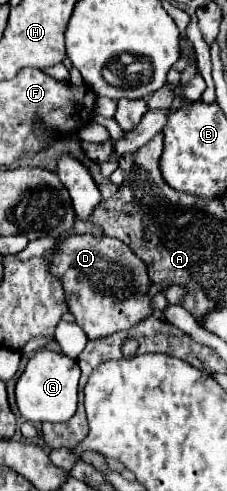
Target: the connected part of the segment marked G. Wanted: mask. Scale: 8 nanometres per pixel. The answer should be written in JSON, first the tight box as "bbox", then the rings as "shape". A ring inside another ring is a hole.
{"bbox":[16,350,78,422],"shape":[[[38,350],[26,364],[16,384],[16,404],[28,422],[66,422],[74,416],[78,404],[78,362],[66,354]]]}

